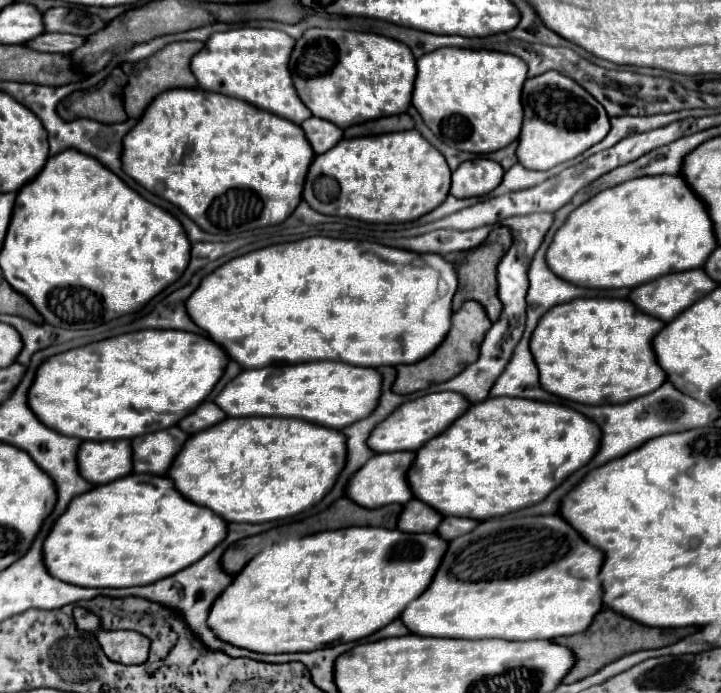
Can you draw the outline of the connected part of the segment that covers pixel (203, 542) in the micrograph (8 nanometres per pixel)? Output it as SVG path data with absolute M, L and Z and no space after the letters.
M129 474L75 496L45 538L43 560L47 572L67 584L129 588L195 564L225 534L225 522L209 508L185 500L167 476Z

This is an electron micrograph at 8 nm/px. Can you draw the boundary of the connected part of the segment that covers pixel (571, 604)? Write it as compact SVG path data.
M557 514L525 518L491 518L473 532L453 538L429 588L399 616L411 634L433 638L505 638L553 640L583 632L603 608L599 570L603 552L587 544Z

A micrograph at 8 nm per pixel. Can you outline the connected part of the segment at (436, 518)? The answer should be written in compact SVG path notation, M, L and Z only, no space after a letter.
M413 498L413 500L409 500L409 504L403 506L399 520L397 520L397 530L411 532L411 534L435 532L439 524L441 524L441 516L437 512L433 512L433 508L429 508L421 500Z

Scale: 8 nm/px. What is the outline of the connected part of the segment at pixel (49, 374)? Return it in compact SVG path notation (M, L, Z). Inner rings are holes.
M139 330L47 358L27 394L33 414L49 428L81 440L121 440L165 430L199 406L221 378L229 356L209 338L183 330Z

